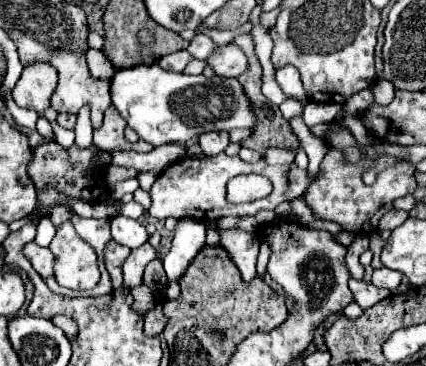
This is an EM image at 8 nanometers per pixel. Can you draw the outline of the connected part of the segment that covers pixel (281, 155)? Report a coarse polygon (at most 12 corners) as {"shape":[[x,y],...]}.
{"shape":[[267,149],[267,163],[291,163],[293,149]]}

